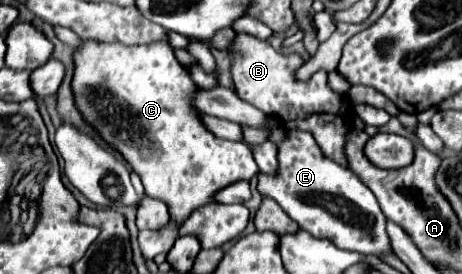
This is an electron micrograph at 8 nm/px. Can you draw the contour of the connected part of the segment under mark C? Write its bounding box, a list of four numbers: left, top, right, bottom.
[72,40,258,224]

